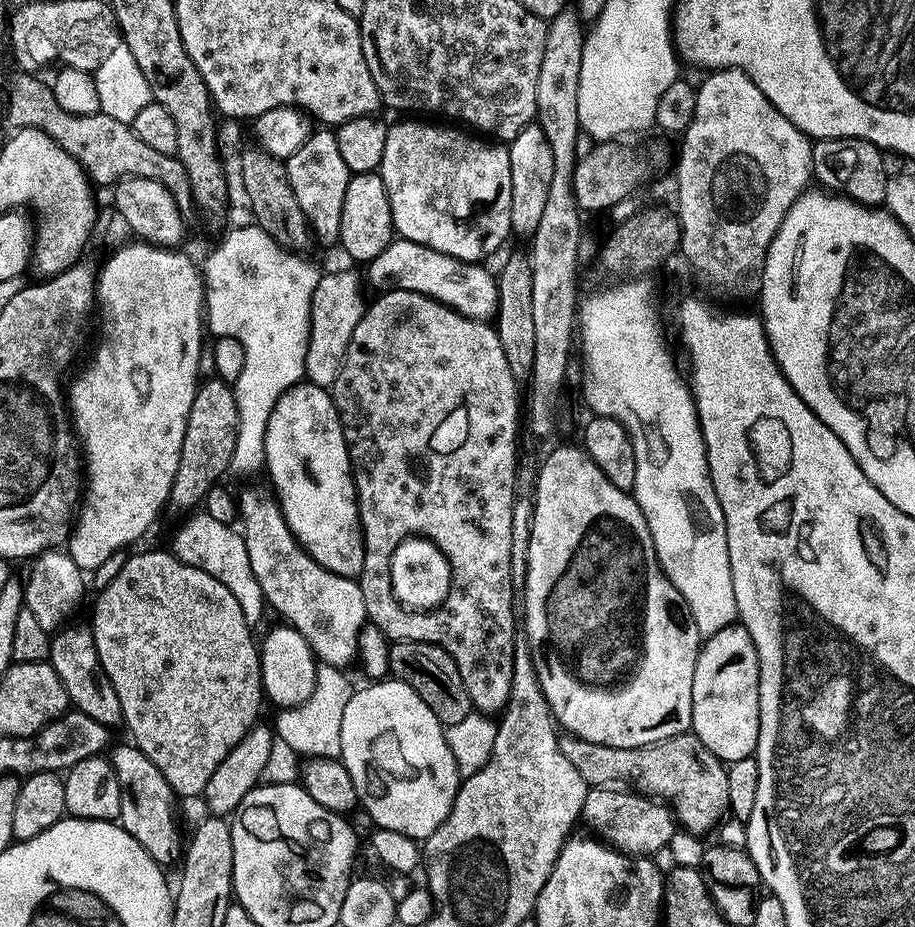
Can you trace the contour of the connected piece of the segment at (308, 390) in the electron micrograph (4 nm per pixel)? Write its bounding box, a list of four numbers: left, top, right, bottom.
[264,382,364,577]

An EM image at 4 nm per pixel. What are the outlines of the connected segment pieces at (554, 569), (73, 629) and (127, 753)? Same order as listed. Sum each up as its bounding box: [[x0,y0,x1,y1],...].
[[522,444,702,748],[51,624,124,730],[110,742,181,866]]

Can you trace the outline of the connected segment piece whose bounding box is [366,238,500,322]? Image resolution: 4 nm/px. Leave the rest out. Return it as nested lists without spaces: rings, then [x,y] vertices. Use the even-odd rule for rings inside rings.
[[[401,238],[393,239],[392,243],[382,250],[373,260],[367,261],[368,276],[376,284],[388,284],[392,288],[401,288],[411,292],[421,292],[453,308],[471,320],[491,321],[500,307],[500,285],[497,277],[484,269],[483,263],[462,261],[450,254],[440,253],[430,246]]]

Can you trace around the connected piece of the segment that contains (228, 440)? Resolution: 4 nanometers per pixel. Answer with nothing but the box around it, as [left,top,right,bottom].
[168,379,238,513]

